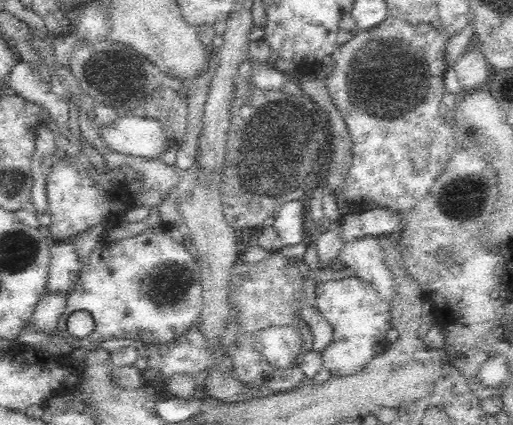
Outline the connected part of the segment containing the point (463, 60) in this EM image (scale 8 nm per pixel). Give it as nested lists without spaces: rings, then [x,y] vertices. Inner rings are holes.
[[[479,51],[465,53],[454,65],[454,72],[463,90],[473,91],[485,87],[491,67]]]

